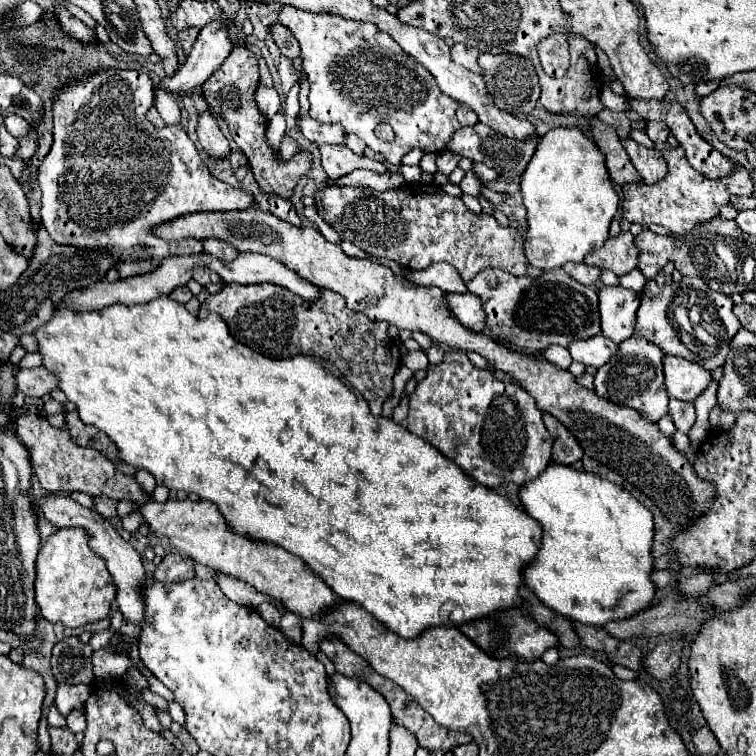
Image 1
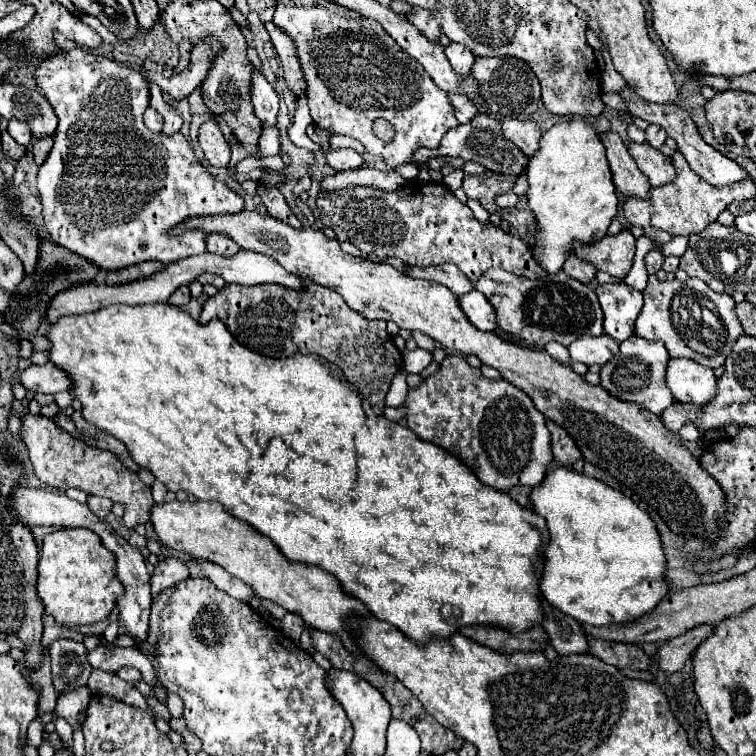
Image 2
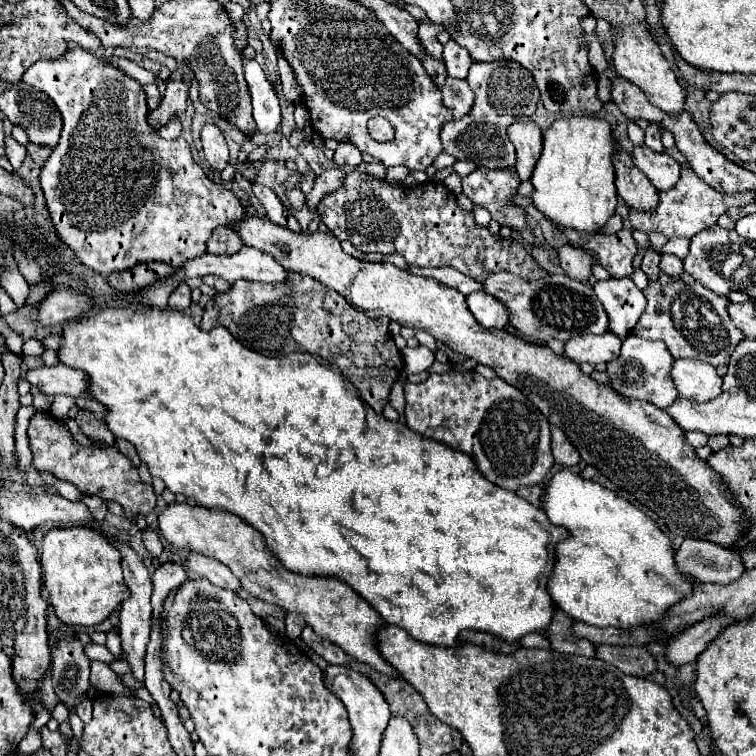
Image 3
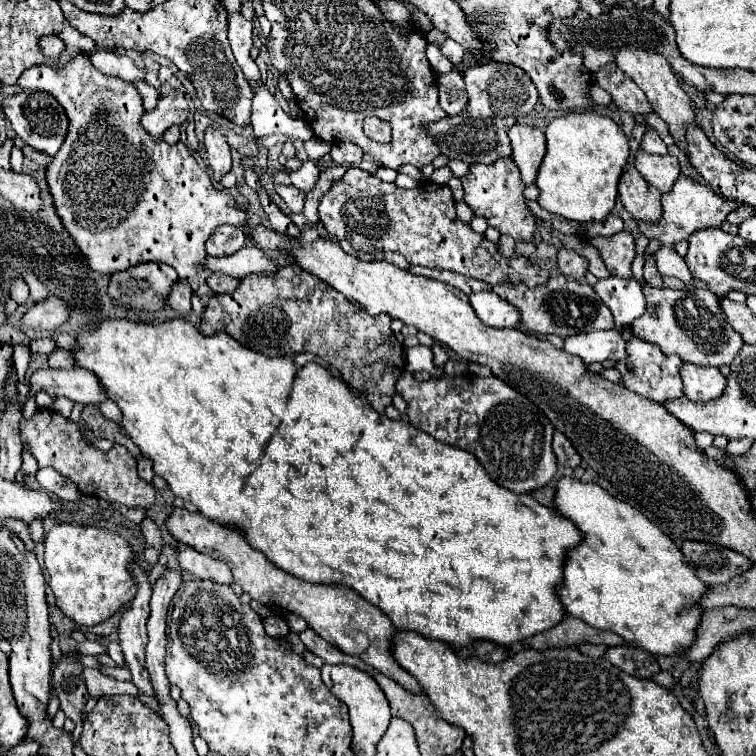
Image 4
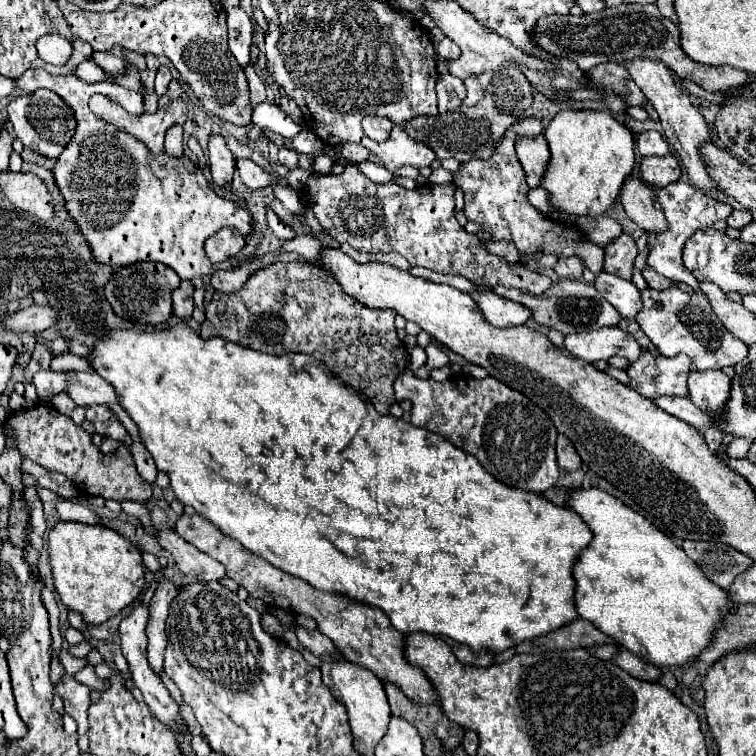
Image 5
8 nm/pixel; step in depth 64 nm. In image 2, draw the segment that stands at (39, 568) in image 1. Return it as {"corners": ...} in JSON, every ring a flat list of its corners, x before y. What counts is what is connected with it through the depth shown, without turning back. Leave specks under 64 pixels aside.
{"corners":[[60,528,46,534,38,562,38,596,58,624,82,626,106,620,116,600,124,594,116,572,114,554,86,528]]}

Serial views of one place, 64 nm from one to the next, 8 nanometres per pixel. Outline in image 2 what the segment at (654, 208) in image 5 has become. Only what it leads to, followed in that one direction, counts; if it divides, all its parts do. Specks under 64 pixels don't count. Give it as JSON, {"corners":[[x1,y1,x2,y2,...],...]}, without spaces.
{"corners":[[604,132,602,142,606,146,606,156,612,170,612,180,616,190,620,190,626,198,648,198,650,184,648,178,638,170,636,162,628,154,626,144,616,132]]}

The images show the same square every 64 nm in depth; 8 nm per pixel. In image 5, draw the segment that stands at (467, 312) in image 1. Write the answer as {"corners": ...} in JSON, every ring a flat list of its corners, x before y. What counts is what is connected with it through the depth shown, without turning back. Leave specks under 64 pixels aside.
{"corners":[[486,292,486,294,480,294,480,296,472,296,478,304,478,308,482,310,484,318,498,326,498,328,510,328,510,326,524,326,528,324,530,320,530,312,528,308,516,304,516,302,510,302,510,300,504,300,492,292]]}

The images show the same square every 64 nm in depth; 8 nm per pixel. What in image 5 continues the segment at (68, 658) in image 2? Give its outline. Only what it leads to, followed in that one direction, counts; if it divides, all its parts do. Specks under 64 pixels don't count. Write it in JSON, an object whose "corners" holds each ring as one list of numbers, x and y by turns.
{"corners":[[64,674,56,692,64,700,64,712,70,714,78,722,78,734,84,736,88,732,88,708,90,708,90,688,76,682,72,676]]}

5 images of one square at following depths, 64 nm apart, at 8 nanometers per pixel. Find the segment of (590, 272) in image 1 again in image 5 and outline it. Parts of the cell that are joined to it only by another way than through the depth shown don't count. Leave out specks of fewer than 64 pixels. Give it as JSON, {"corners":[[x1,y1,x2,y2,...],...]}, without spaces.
{"corners":[[578,256,560,258,554,266,554,272,558,274,558,278,582,278,582,270,584,270,584,264]]}

